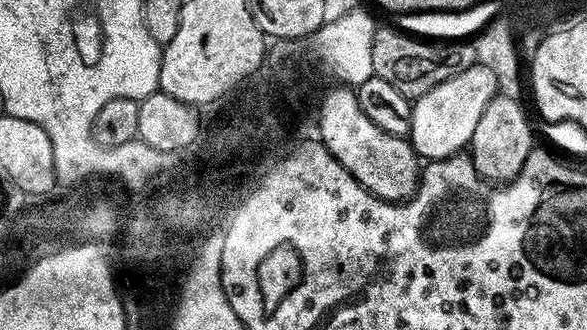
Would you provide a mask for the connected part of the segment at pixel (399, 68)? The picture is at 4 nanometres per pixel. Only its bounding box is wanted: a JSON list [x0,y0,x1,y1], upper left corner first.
[373,26,476,101]

